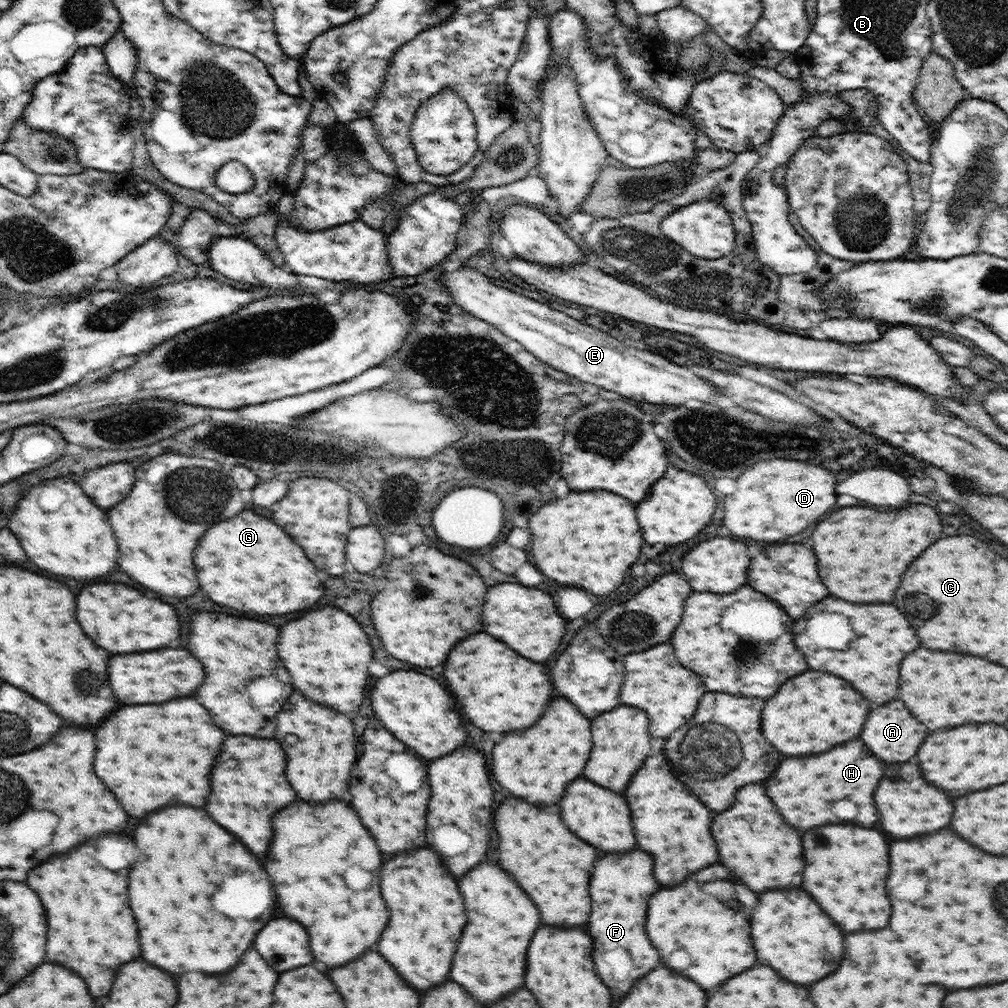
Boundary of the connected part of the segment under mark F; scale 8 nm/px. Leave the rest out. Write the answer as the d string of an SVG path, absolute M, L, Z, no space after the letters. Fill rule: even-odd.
M634 850L628 854L606 854L598 860L592 878L590 878L590 896L592 896L592 914L588 918L588 934L594 940L594 962L600 978L608 988L618 988L622 992L628 992L636 980L640 980L644 974L654 970L660 962L658 950L650 944L646 936L646 912L648 912L648 900L658 890L658 882L654 878L654 858L644 850Z

